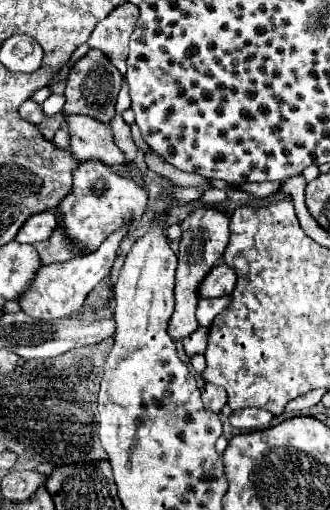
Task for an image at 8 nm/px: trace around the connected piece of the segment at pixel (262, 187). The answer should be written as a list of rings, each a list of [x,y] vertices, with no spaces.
[[[275,181],[275,183],[251,183],[251,185],[233,185],[233,189],[241,189],[253,197],[269,197],[273,193],[279,191],[279,187],[285,183],[283,181]]]

